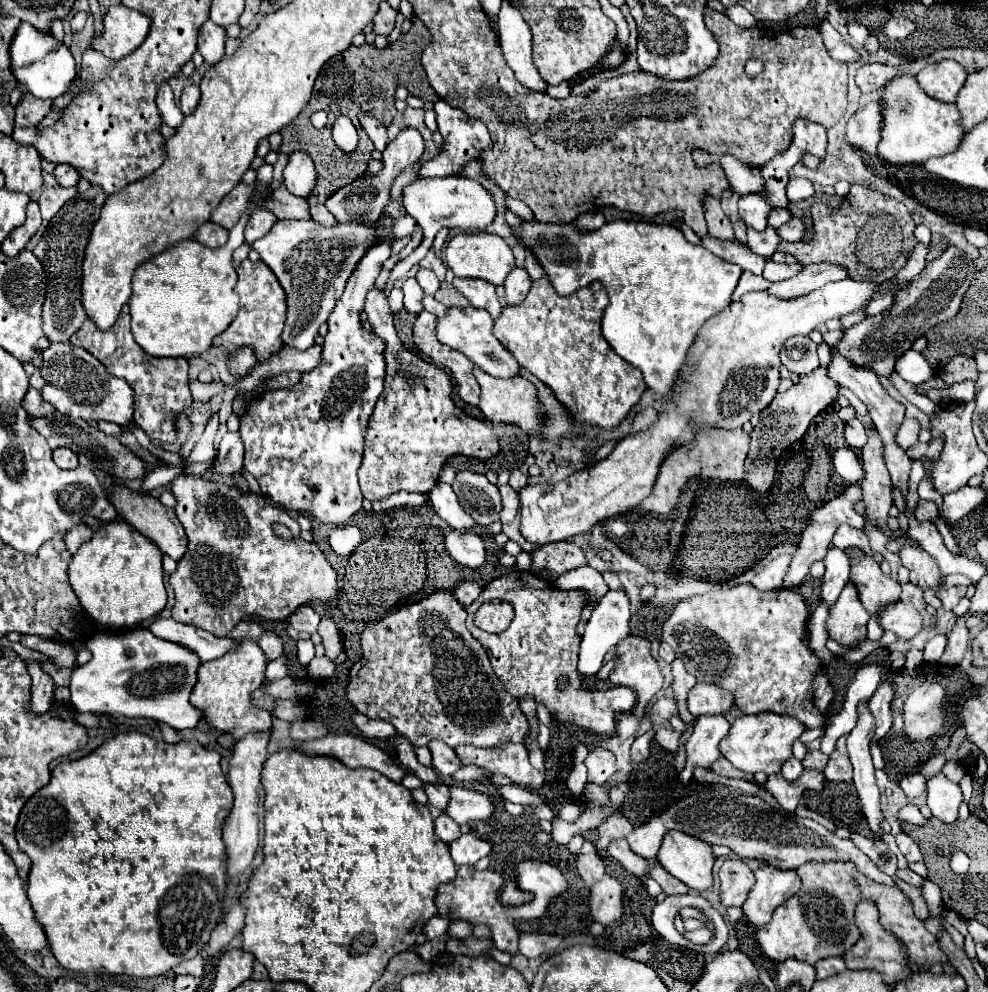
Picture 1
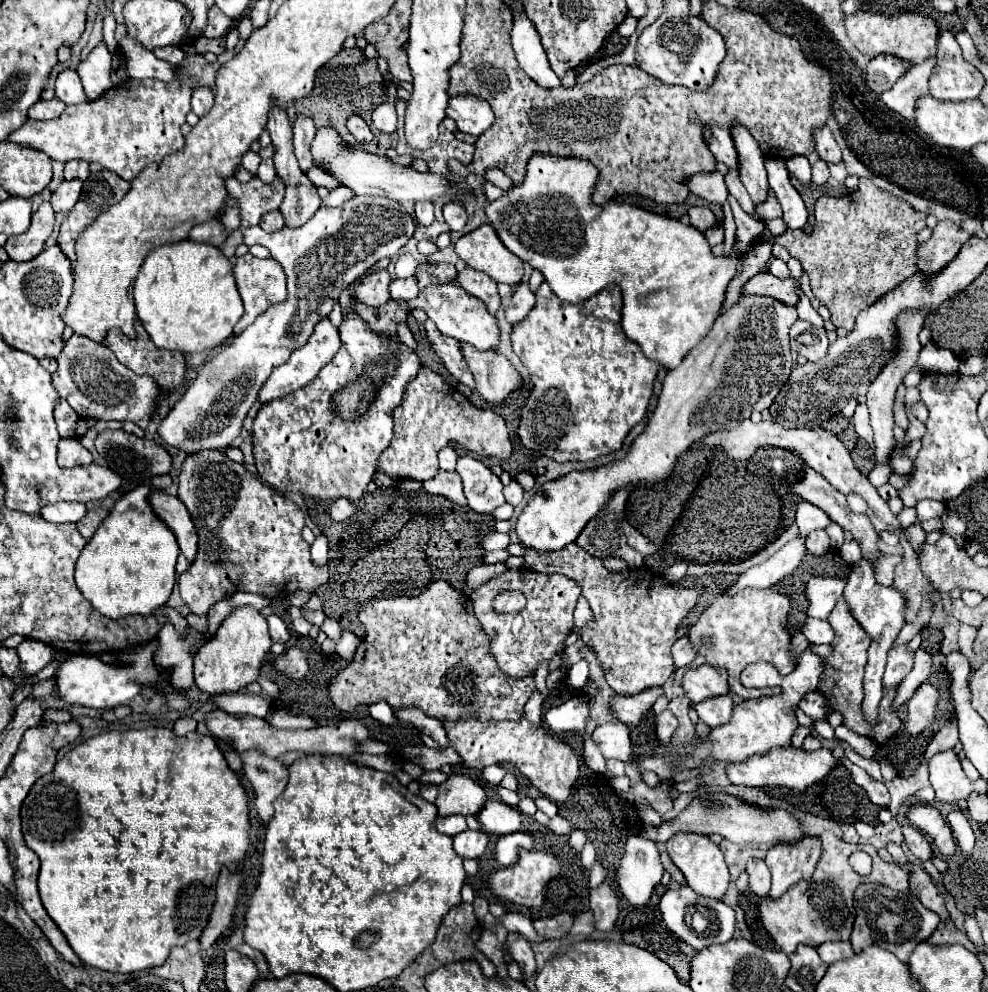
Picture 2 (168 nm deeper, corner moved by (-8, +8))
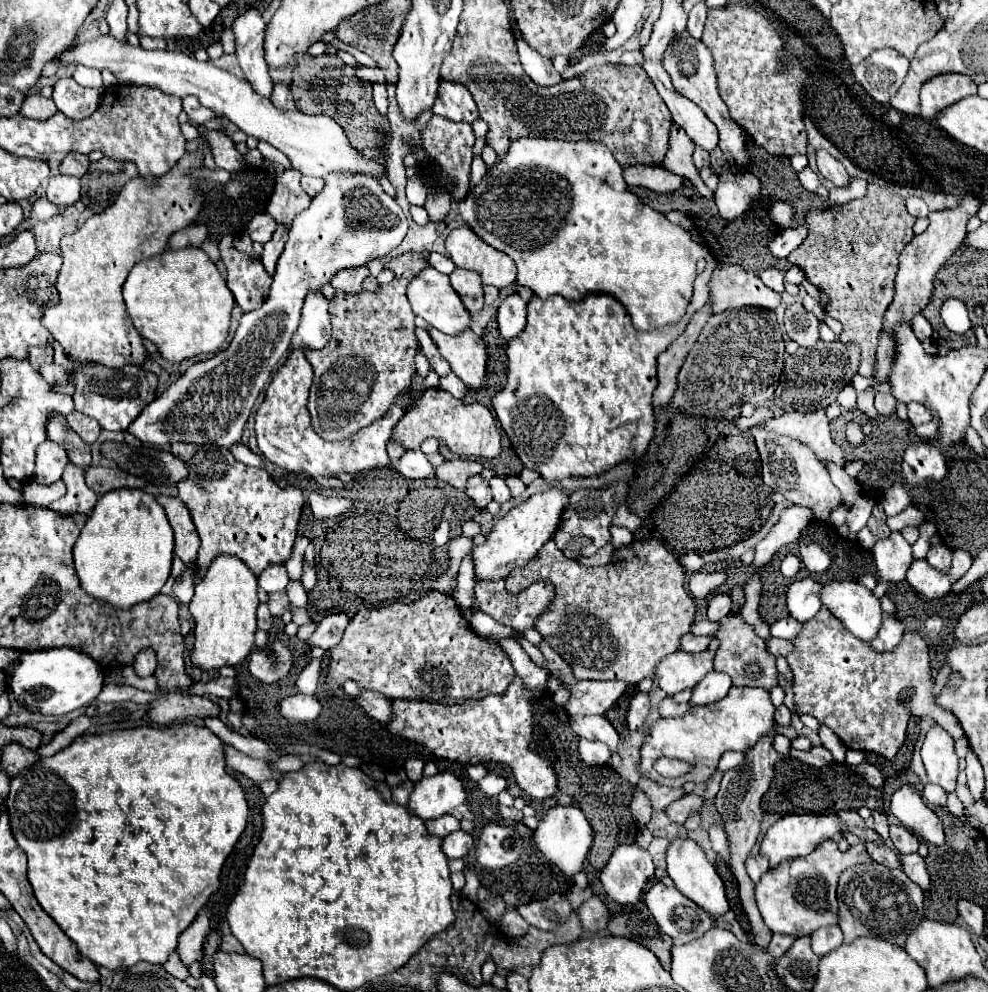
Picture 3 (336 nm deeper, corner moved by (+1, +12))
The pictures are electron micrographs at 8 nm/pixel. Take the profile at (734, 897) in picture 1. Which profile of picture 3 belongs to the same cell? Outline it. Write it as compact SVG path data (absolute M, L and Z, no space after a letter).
M751 854L747 858L747 874L753 882L759 882L759 878L769 870L769 860L761 854Z

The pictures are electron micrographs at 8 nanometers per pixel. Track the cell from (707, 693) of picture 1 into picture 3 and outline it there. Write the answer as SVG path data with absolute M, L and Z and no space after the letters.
M677 650L671 656L665 656L659 662L659 668L655 668L659 688L667 696L693 688L707 672L713 670L713 656L715 650L705 650L699 654Z

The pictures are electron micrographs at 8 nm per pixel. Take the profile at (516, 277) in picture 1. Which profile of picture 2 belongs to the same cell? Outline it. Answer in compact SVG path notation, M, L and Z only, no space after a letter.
M520 282L512 294L512 300L506 308L506 320L510 326L518 324L534 308L534 292L528 288L528 282Z

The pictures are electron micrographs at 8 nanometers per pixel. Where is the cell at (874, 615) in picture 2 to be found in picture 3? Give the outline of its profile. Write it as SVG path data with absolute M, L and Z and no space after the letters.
M833 580L819 592L821 604L839 618L857 638L871 642L881 626L881 604L863 584L855 580Z

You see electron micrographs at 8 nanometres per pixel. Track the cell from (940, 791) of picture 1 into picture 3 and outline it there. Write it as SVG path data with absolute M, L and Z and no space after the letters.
M935 724L925 738L925 744L921 748L921 758L929 776L931 784L939 784L945 792L955 792L955 780L957 780L957 768L959 758L953 748L953 738Z

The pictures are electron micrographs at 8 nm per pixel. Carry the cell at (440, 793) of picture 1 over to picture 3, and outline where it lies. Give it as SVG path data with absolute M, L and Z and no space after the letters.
M405 780L405 782L397 784L397 786L393 786L393 788L391 788L391 796L393 796L393 800L395 800L397 804L405 806L407 800L409 800L409 794L411 794L411 790L413 790L413 786L415 786L415 784L413 784L411 780Z

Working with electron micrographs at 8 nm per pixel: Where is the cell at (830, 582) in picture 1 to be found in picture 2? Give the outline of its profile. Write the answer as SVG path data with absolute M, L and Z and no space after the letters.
M832 576L832 578L812 578L806 586L806 594L810 600L808 616L826 620L836 606L838 598L846 588L846 578Z

